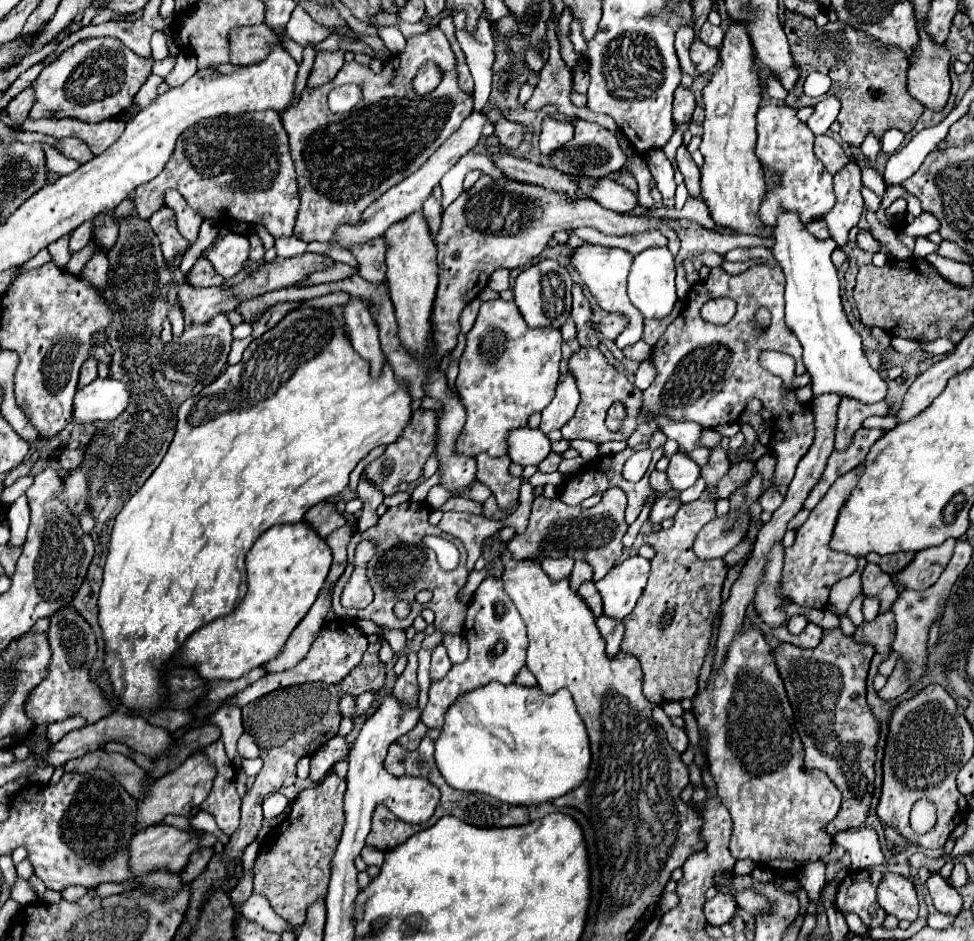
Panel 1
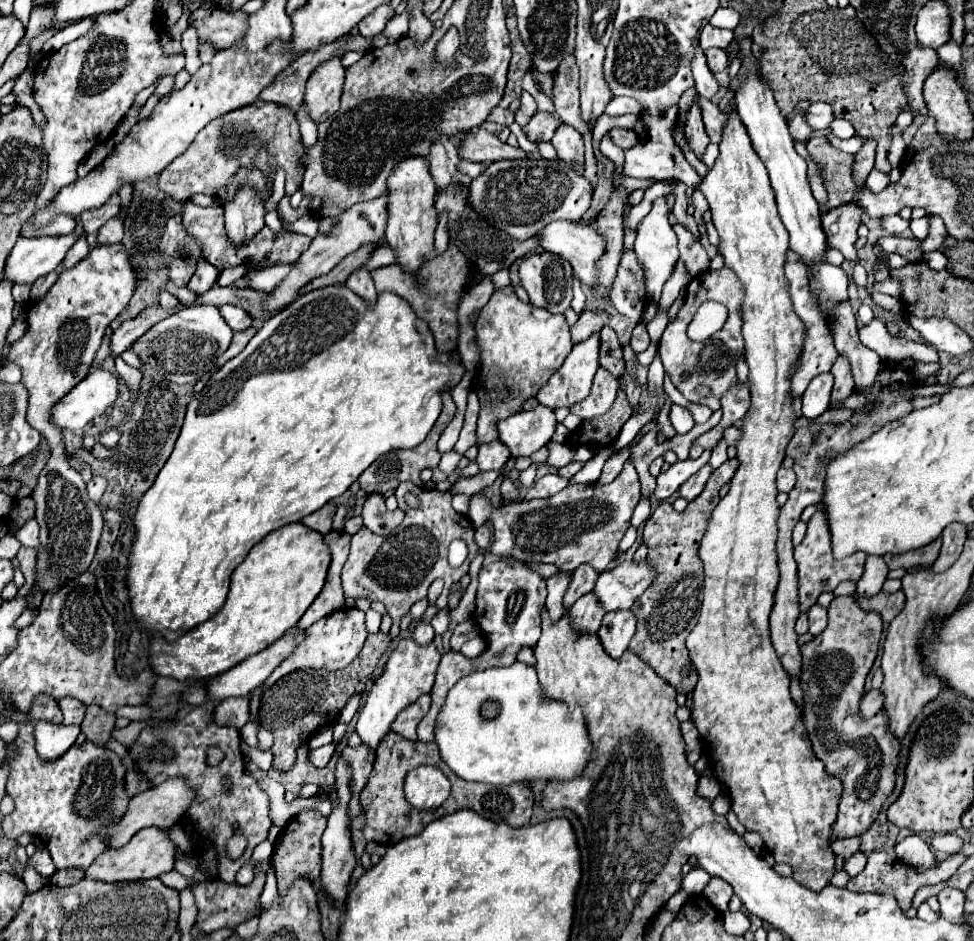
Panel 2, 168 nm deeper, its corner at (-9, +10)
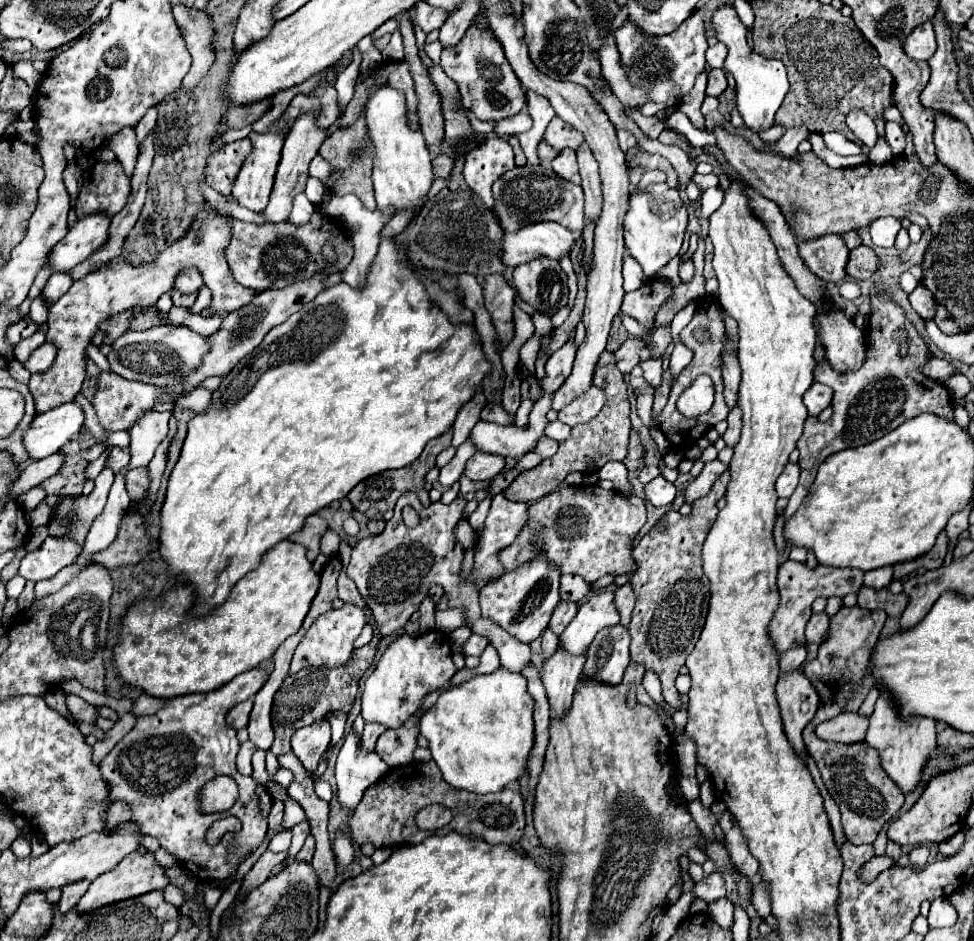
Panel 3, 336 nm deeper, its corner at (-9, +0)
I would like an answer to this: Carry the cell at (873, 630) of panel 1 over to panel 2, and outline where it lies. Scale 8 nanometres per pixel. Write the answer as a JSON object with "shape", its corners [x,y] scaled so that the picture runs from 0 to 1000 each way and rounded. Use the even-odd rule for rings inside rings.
{"shape":[[[922,627],[918,631],[901,629],[901,631],[893,633],[893,635],[891,633],[881,633],[879,635],[879,640],[885,644],[885,648],[889,648],[889,650],[893,650],[893,648],[903,650],[903,655],[906,655],[906,659],[910,663],[914,663],[916,657],[924,652],[924,648],[928,646],[928,638],[930,635],[928,635],[928,629],[926,627]]]}

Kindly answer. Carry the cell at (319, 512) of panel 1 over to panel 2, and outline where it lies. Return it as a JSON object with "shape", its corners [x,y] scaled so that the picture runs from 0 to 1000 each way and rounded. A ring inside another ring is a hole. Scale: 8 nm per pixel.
{"shape":[[[337,533],[333,540],[329,540],[329,542],[320,544],[320,546],[316,546],[316,548],[312,548],[308,555],[312,559],[329,565],[329,567],[337,567],[341,563],[341,548],[343,548],[343,544],[345,544],[345,538],[341,533]]]}

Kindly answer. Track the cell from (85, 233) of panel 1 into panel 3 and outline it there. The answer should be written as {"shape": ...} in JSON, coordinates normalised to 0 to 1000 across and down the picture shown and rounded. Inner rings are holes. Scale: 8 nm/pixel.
{"shape":[[[53,291],[53,293],[49,295],[45,308],[43,308],[43,315],[47,317],[49,323],[53,323],[53,321],[57,321],[66,310],[70,310],[70,306],[74,304],[74,300],[76,300],[76,298],[74,298],[70,291]]]}

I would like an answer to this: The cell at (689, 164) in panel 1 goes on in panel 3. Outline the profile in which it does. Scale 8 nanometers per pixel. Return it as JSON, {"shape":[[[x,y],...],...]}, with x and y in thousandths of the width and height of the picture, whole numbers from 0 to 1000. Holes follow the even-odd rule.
{"shape":[[[723,77],[723,81],[717,81],[713,94],[706,98],[706,102],[702,102],[700,111],[696,113],[696,117],[702,119],[708,125],[708,130],[713,132],[713,136],[717,136],[717,138],[725,138],[723,123],[719,119],[719,113],[723,106],[723,96],[725,96],[725,77]]]}

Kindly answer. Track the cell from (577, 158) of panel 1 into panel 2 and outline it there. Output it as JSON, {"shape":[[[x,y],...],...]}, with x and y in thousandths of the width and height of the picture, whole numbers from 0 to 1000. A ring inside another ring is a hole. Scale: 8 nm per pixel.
{"shape":[[[628,136],[626,138],[626,145],[628,145],[628,151],[637,157],[649,157],[653,151],[655,151],[655,142],[651,138],[641,138],[641,136]]]}

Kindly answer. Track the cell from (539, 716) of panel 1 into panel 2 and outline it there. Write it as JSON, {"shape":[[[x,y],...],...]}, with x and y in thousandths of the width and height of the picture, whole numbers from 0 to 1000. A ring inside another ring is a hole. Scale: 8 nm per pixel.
{"shape":[[[528,704],[526,708],[489,712],[476,718],[458,740],[452,759],[448,761],[448,791],[452,795],[452,806],[460,812],[460,816],[485,831],[501,831],[501,833],[528,833],[538,829],[567,829],[567,827],[589,827],[600,818],[606,799],[606,784],[602,776],[602,767],[598,763],[595,750],[585,752],[579,746],[567,746],[556,740],[550,710]],[[497,746],[509,746],[509,757],[495,757]]]}

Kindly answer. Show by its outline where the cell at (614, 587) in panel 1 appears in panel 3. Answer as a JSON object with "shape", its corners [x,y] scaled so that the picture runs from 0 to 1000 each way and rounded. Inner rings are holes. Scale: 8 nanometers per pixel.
{"shape":[[[630,623],[612,629],[606,638],[602,638],[591,657],[583,663],[583,667],[575,674],[575,682],[587,695],[598,695],[612,672],[637,661],[637,650],[630,644]]]}

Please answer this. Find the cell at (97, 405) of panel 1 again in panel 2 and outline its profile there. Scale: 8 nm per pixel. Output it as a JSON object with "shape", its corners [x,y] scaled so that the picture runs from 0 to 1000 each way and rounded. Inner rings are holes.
{"shape":[[[109,393],[92,395],[55,434],[53,448],[64,457],[84,457],[94,444],[109,438],[121,421],[121,404]]]}

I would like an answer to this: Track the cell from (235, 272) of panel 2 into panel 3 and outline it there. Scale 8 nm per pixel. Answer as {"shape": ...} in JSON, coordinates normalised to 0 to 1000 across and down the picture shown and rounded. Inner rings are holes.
{"shape":[[[208,304],[203,310],[200,322],[195,326],[195,332],[198,334],[205,334],[208,328],[216,324],[217,316],[217,309],[211,304]]]}

